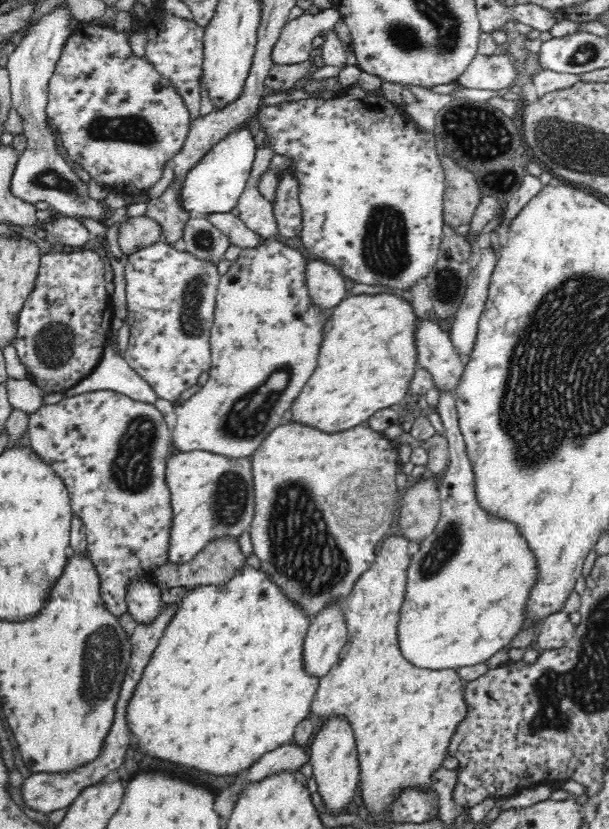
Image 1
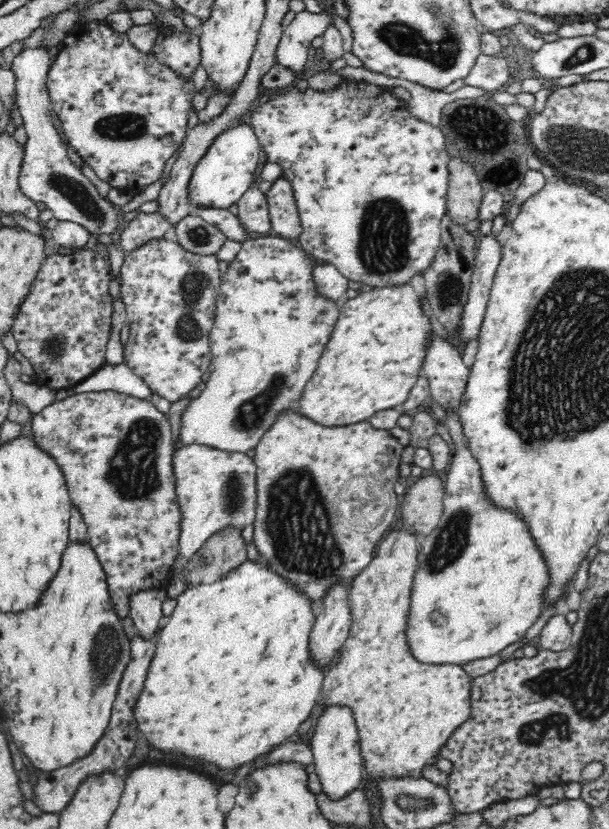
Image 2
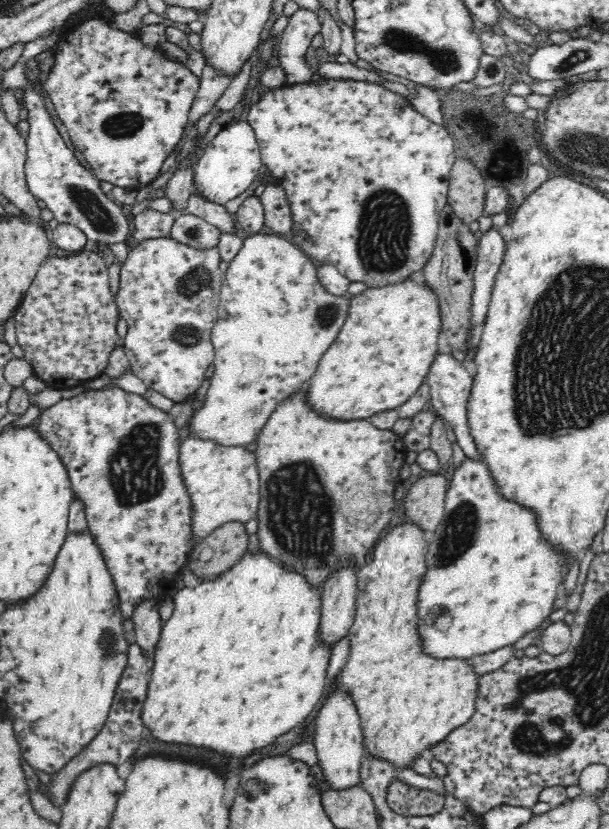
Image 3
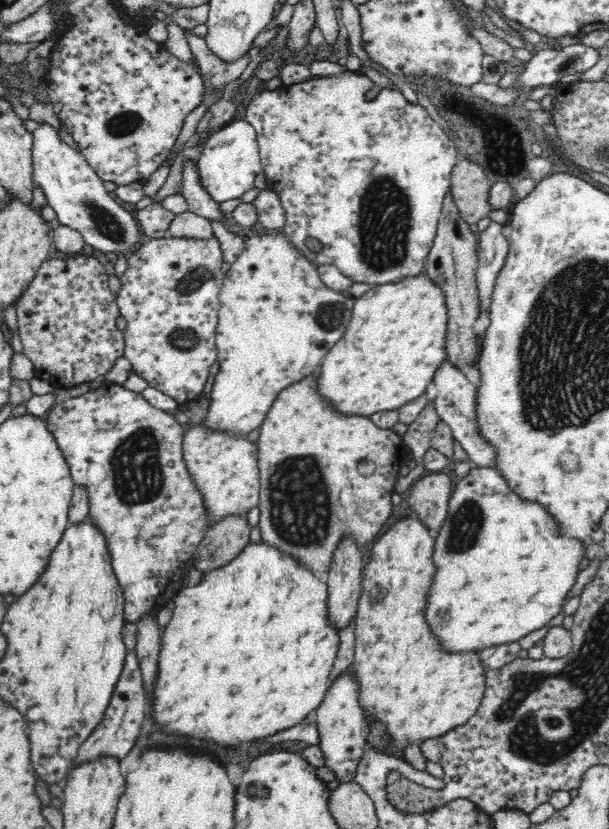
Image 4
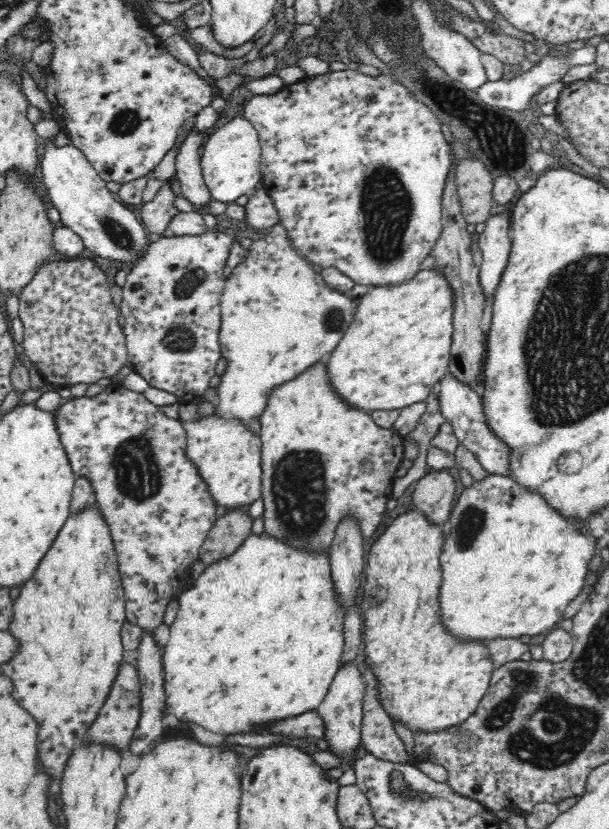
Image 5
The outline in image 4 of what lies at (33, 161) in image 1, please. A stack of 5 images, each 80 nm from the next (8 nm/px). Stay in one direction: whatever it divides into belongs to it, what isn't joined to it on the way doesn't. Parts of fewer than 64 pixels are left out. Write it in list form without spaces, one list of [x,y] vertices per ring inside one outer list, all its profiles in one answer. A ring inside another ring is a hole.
[[[42,122],[38,130],[34,130],[35,148],[34,177],[35,184],[42,189],[47,205],[56,212],[60,224],[68,226],[83,236],[83,241],[98,250],[98,254],[133,254],[132,248],[141,246],[142,231],[138,222],[134,222],[132,212],[122,208],[105,188],[95,170],[81,154],[64,143],[54,127]]]

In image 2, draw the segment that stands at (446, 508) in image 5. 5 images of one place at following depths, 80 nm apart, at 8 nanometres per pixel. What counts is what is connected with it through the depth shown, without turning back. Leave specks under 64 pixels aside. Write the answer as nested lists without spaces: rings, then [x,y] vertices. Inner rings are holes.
[[[430,475],[419,479],[404,492],[401,516],[404,528],[429,535],[443,515],[444,482]]]

